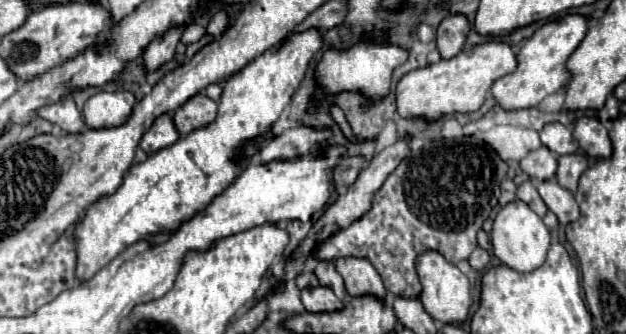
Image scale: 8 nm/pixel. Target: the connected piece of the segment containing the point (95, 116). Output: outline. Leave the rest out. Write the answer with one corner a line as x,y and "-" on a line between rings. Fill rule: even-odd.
127,90
97,92
83,106
87,128
113,128
123,124
135,106
135,96

